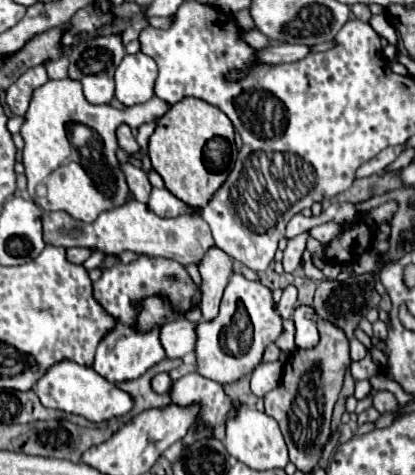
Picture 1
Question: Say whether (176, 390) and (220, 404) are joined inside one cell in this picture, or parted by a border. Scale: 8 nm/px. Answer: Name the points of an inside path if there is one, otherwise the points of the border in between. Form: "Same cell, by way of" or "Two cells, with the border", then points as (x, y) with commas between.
Same cell, by way of (208, 399), (213, 406)

